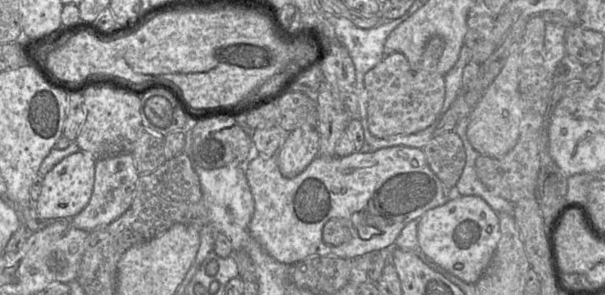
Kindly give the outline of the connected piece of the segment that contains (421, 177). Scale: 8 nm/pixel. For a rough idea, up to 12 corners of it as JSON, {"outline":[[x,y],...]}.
{"outline":[[423,150],[244,166],[276,261],[391,251],[455,196]]}

